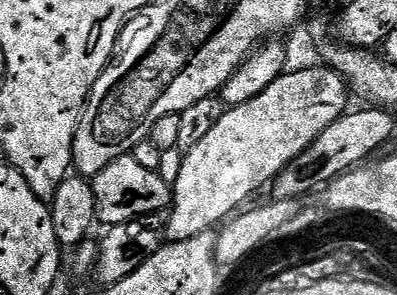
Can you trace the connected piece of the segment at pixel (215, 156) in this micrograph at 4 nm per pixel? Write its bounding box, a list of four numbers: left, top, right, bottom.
[167,67,349,240]

